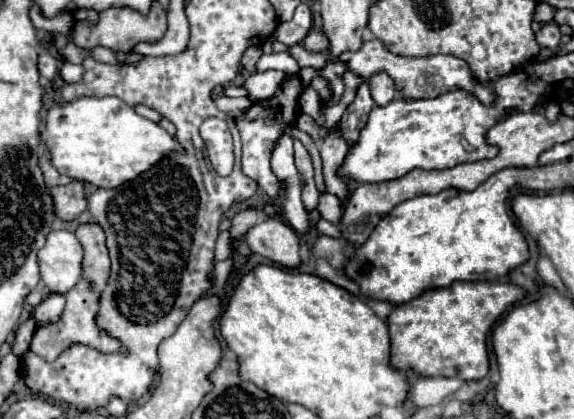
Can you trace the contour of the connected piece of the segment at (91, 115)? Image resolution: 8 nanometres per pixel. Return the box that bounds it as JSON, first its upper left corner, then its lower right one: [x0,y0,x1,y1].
[43,96,183,188]

